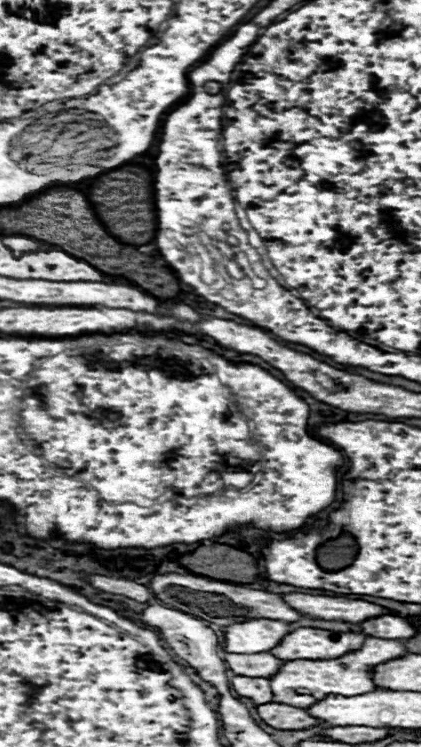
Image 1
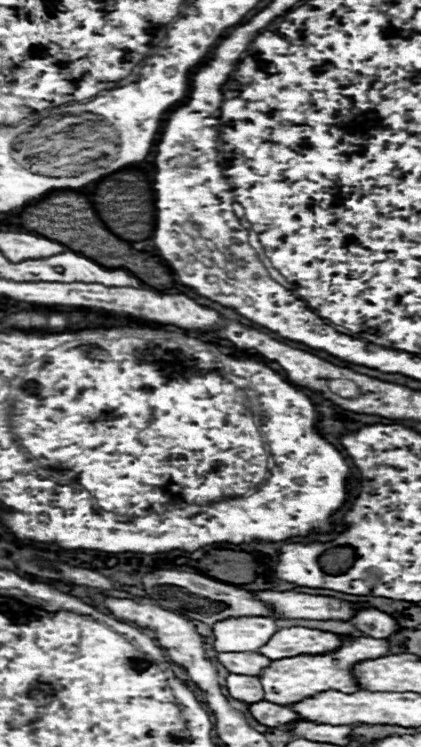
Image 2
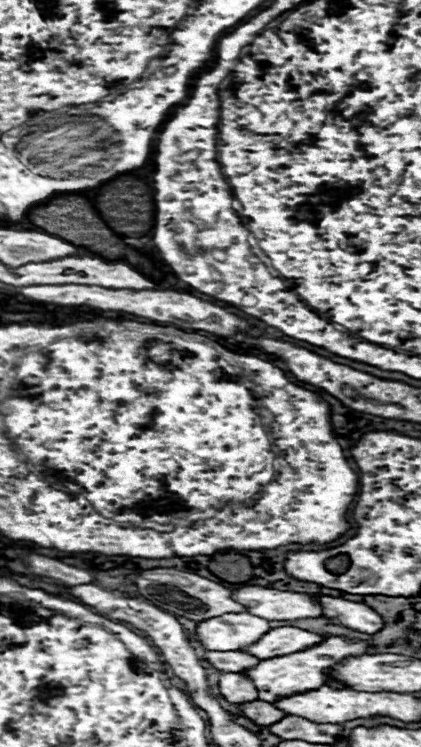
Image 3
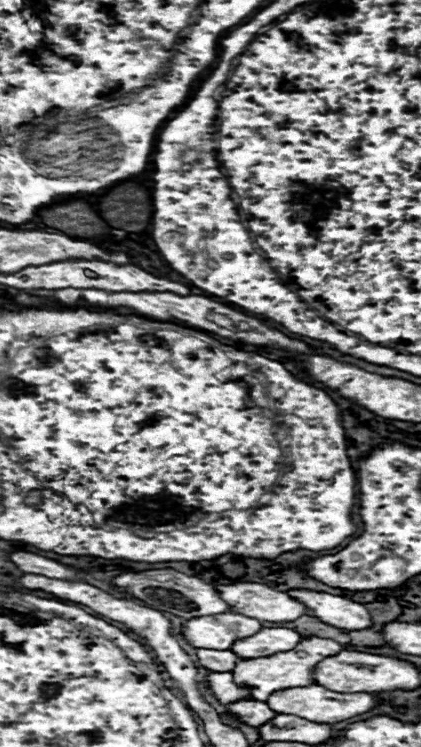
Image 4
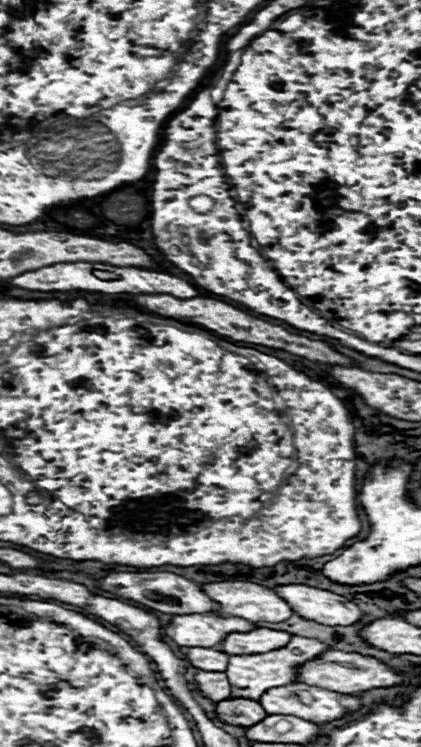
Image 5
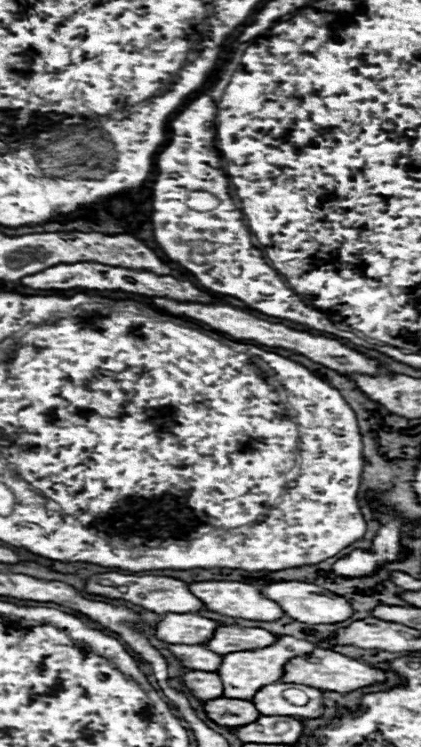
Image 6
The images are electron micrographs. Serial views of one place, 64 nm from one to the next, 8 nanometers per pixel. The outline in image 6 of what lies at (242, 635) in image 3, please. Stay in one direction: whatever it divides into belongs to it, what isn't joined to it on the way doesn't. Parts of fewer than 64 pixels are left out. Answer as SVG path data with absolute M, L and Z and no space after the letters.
M166 614L156 628L156 638L168 644L204 644L222 626L200 614Z

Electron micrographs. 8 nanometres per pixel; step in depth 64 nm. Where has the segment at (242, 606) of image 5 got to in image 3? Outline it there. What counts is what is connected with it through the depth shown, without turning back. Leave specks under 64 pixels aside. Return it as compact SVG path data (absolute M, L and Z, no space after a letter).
M242 586L234 590L234 598L248 606L250 614L266 620L300 620L322 618L322 606L308 594L282 592L262 586Z

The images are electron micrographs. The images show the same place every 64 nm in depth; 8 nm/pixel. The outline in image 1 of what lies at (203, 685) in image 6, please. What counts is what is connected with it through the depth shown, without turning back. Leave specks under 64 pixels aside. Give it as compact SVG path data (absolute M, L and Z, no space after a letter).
M234 676L232 688L246 698L252 698L256 704L266 704L266 700L274 700L270 680L268 678L248 678L248 676Z

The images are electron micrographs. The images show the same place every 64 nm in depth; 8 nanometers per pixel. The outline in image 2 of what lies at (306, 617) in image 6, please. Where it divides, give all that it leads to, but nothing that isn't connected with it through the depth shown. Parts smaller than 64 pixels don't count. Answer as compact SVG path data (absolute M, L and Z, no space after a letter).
M366 608L362 612L358 612L358 616L352 620L352 624L364 634L364 636L372 636L372 638L386 638L392 636L394 632L398 632L398 622L374 608Z

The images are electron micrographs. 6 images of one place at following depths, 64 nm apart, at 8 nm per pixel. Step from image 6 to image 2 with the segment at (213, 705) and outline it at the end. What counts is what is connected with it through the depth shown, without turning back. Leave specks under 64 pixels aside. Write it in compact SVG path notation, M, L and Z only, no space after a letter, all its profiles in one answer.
M266 700L250 704L250 712L260 724L270 726L270 728L290 724L290 720L302 720L302 716L298 716L298 712L294 712L290 706L272 704L272 702L266 702Z

